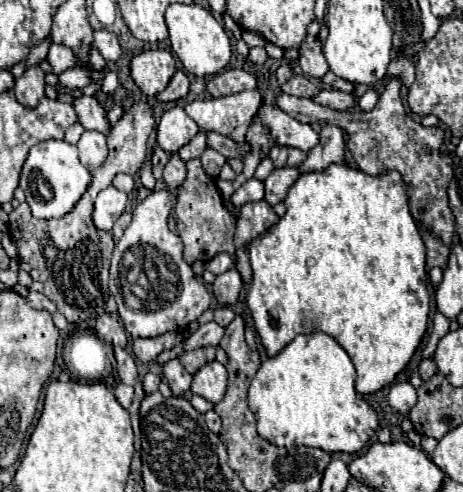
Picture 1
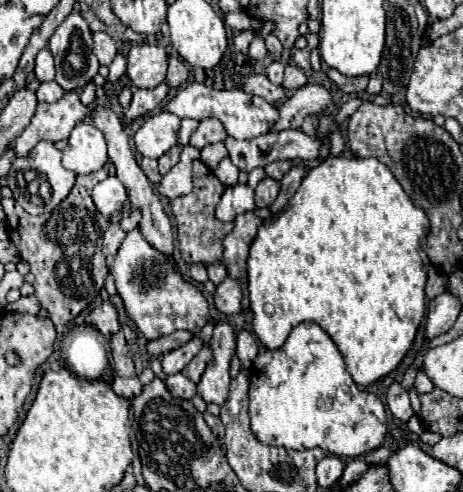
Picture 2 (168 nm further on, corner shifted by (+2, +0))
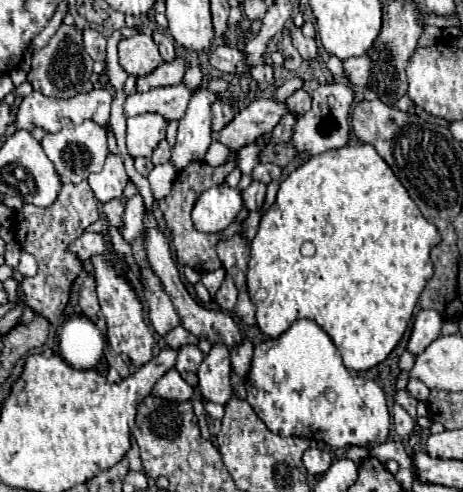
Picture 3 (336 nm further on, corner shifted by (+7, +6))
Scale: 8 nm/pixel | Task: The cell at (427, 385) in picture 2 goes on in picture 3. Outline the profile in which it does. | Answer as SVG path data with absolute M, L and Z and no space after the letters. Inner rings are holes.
M411 378L411 380L409 380L409 384L407 384L407 392L409 392L409 396L413 396L415 400L427 402L427 398L429 398L429 392L431 392L431 390L429 390L421 380Z

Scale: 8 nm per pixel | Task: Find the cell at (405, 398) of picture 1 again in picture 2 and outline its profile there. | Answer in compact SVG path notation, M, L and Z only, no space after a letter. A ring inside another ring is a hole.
M394 382L388 388L388 392L386 392L386 406L390 408L392 416L398 418L400 422L408 422L408 418L414 414L408 390L402 384L398 384L398 382Z

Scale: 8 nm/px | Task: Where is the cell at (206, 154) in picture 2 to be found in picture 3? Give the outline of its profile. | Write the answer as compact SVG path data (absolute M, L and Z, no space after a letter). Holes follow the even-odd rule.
M271 98L253 100L245 106L223 130L213 132L213 138L225 144L229 150L239 150L257 140L257 136L273 130L273 126L287 114L283 102L273 102Z

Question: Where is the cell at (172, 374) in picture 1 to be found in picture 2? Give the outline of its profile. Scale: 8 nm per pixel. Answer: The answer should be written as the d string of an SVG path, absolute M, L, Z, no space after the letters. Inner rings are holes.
M182 372L170 374L170 376L166 378L166 386L168 386L168 390L170 390L174 396L178 396L178 398L190 400L190 398L196 394L196 384L194 384L190 378L186 378Z

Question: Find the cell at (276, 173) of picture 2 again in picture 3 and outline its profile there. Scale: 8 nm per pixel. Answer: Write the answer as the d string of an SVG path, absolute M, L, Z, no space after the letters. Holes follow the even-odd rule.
M257 164L255 170L251 172L251 178L259 180L263 184L269 184L269 182L281 178L281 168L273 166L273 164Z

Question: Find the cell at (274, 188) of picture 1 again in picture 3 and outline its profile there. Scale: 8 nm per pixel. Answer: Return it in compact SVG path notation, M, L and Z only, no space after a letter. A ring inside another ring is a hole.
M253 180L253 182L251 182L251 186L243 192L243 204L245 204L245 208L247 208L249 212L259 210L259 208L263 206L263 200L265 200L265 190L267 190L267 186L265 186L263 182Z

